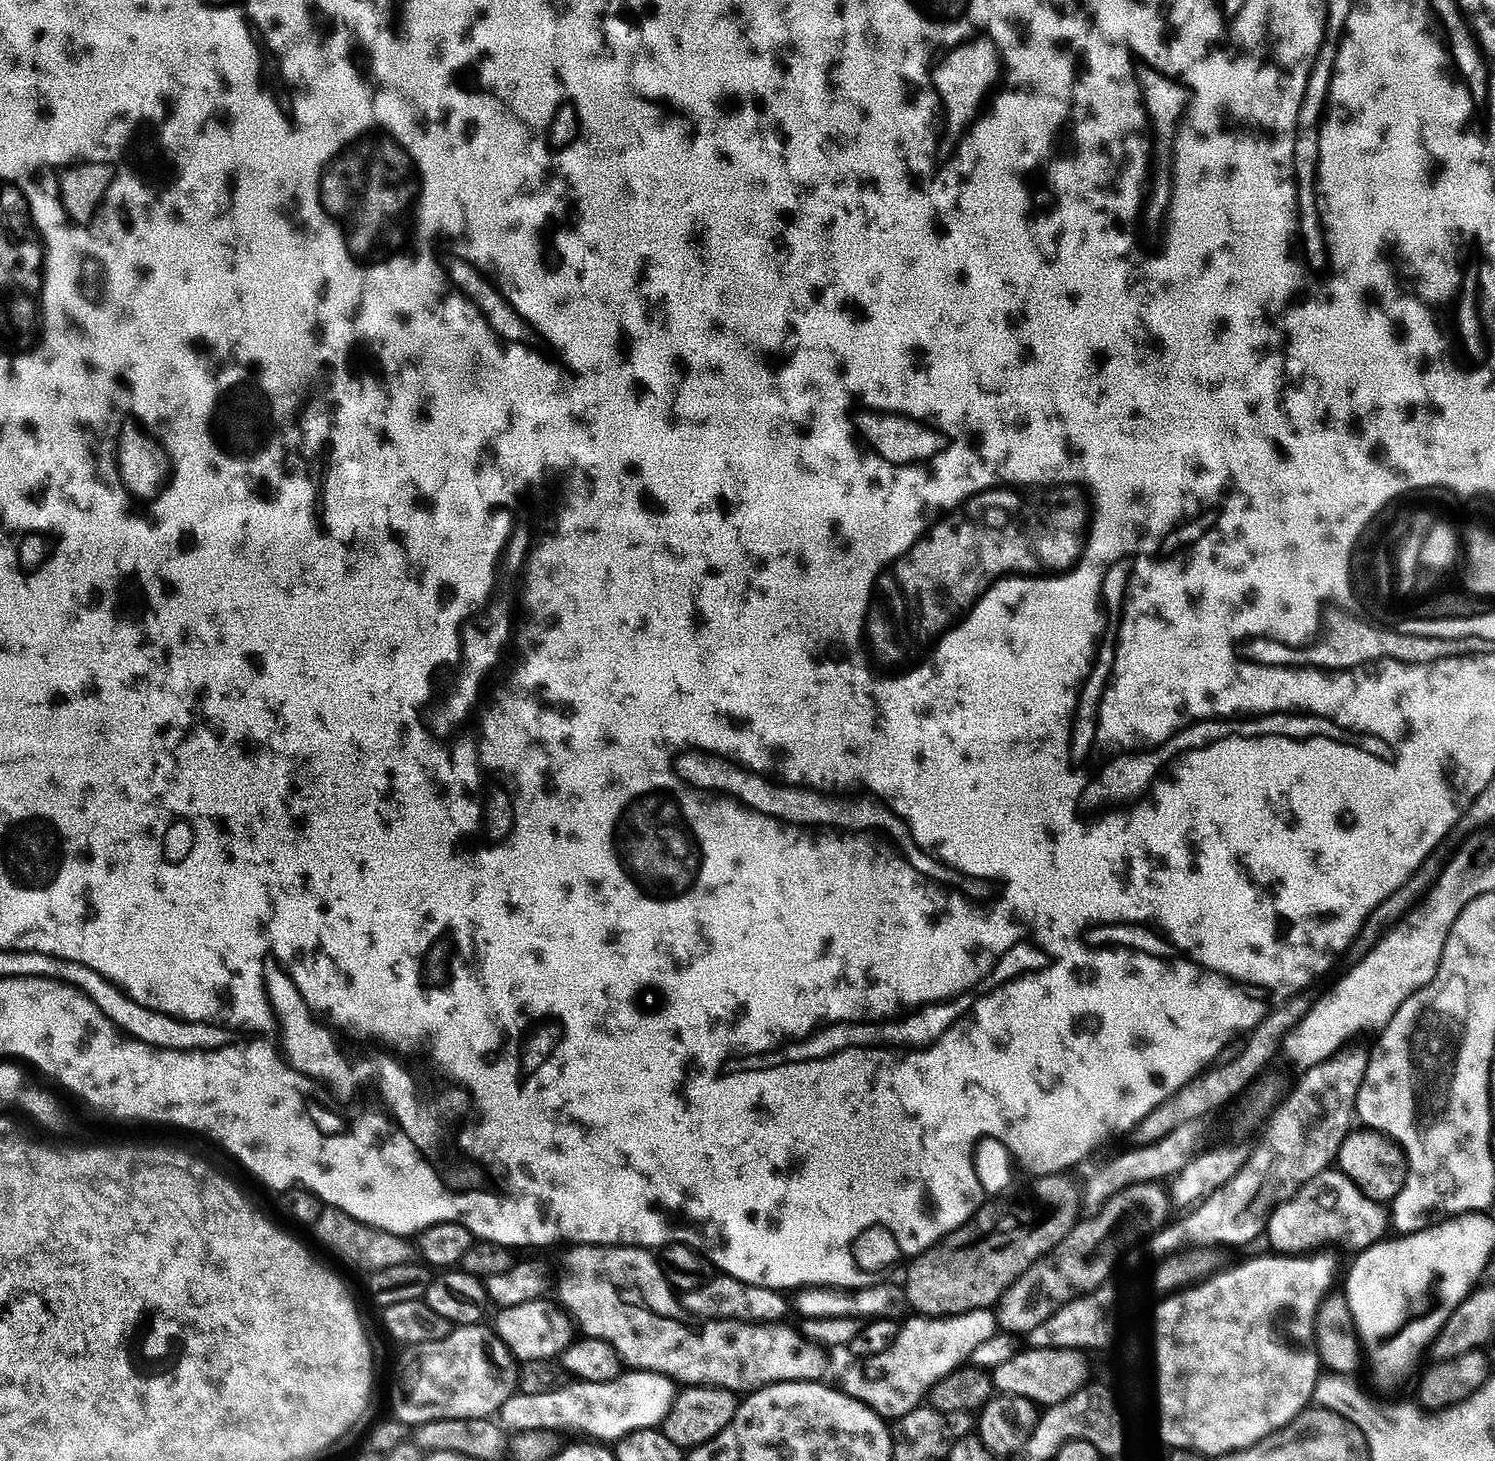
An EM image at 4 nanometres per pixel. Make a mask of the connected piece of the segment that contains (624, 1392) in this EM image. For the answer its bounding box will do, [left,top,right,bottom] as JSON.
[498,1370,677,1442]

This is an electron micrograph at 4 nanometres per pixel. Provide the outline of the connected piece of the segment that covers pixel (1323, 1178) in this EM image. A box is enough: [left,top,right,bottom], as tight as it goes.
[1266,1168,1390,1254]

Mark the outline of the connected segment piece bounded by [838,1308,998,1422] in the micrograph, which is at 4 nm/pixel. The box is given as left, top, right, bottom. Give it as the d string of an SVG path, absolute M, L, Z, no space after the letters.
M986 1308L954 1316L912 1314L909 1317L905 1324L897 1327L894 1342L890 1342L882 1354L853 1359L853 1364L841 1374L838 1382L845 1395L877 1412L888 1422L921 1407L929 1389L942 1377L961 1367L975 1347L998 1330L995 1313Z

